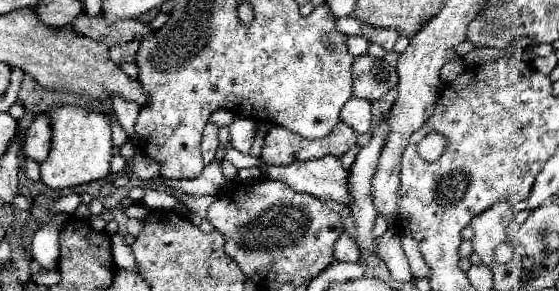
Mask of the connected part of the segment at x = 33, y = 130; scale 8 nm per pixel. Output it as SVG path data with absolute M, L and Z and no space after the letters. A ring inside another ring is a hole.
M40 114L34 118L24 136L24 154L34 158L36 162L46 160L50 150L50 120L48 114Z

